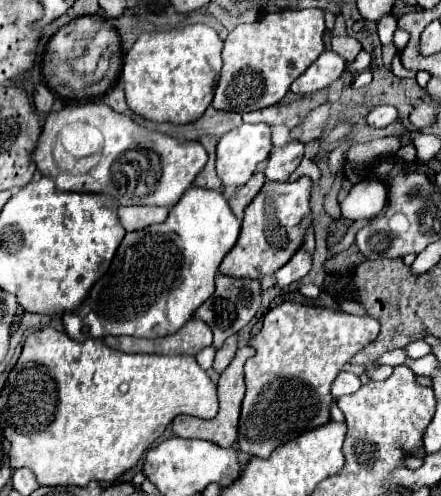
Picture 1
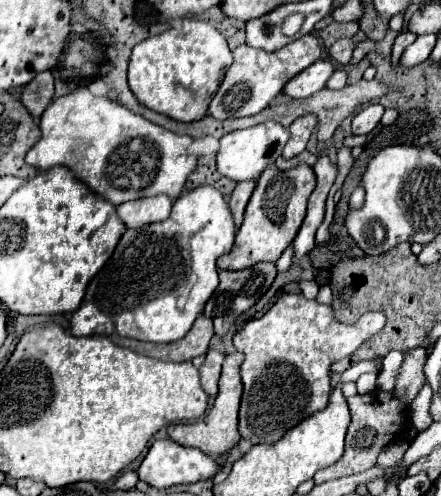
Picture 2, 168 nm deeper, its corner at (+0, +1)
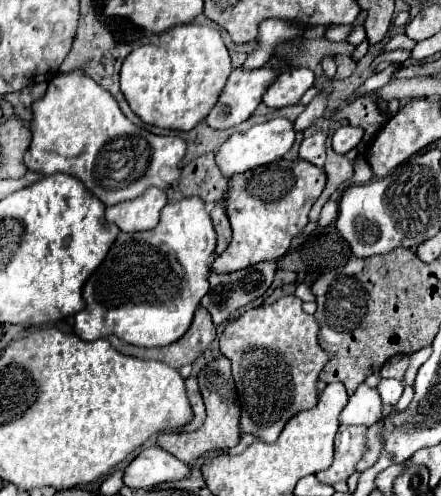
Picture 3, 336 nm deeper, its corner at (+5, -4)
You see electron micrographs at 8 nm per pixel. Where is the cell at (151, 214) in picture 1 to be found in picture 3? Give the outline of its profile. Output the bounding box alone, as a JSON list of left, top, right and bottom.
[105,189,167,233]

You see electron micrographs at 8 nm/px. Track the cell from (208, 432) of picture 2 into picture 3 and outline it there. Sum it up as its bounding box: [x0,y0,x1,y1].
[157,357,239,465]

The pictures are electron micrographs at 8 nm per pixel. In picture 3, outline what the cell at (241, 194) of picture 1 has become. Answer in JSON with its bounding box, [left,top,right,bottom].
[211,201,231,255]

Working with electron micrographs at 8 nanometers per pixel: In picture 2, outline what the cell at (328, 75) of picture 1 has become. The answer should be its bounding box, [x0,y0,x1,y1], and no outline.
[284,60,334,98]

